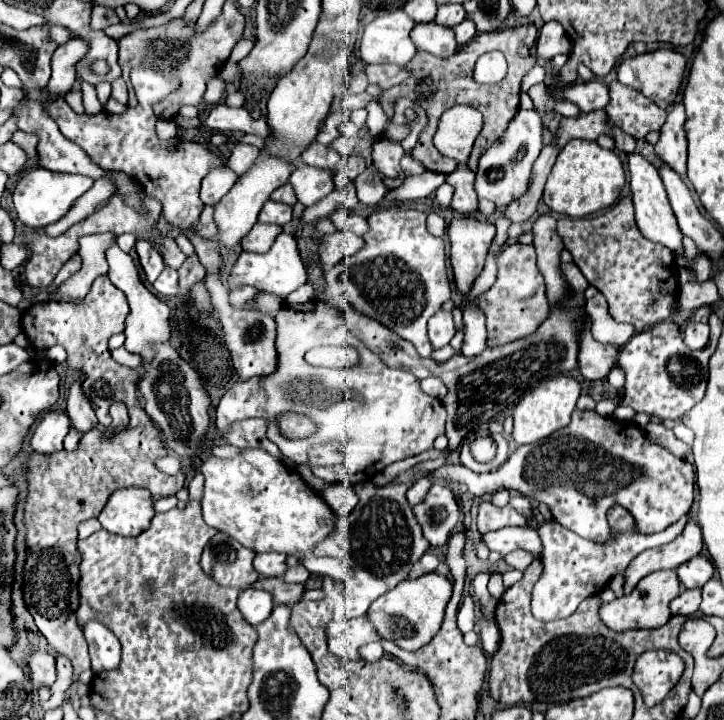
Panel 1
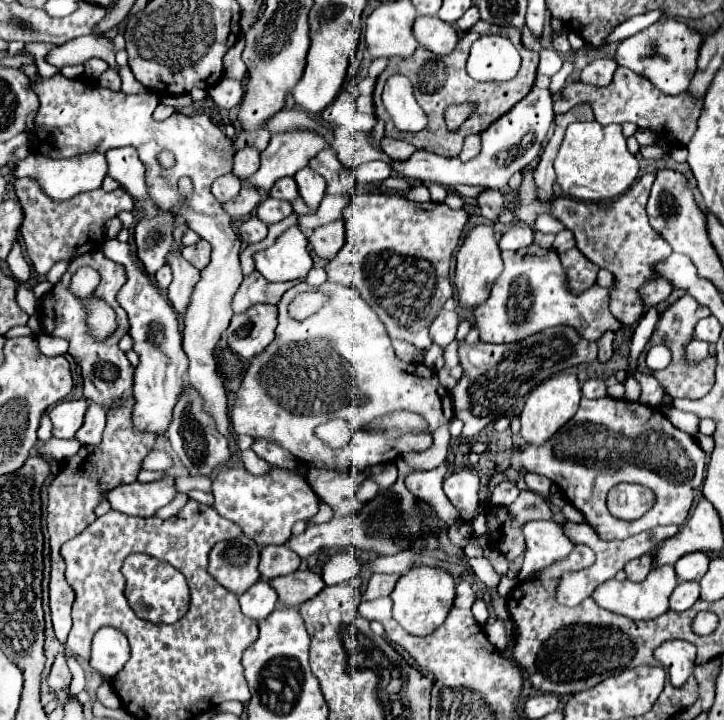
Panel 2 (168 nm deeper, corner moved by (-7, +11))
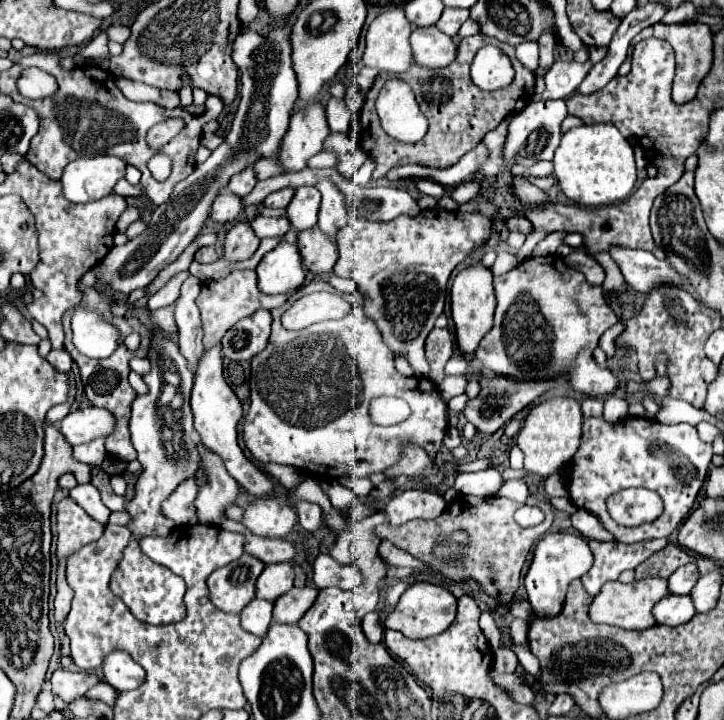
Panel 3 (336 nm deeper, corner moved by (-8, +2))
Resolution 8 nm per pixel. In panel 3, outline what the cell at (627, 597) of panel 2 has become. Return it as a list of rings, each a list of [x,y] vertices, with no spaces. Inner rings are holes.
[[[648,577],[648,579],[632,581],[632,583],[610,581],[594,597],[594,601],[590,605],[590,619],[594,623],[616,625],[622,629],[648,629],[648,627],[656,625],[656,621],[652,617],[652,607],[666,595],[668,595],[668,581],[666,579]]]

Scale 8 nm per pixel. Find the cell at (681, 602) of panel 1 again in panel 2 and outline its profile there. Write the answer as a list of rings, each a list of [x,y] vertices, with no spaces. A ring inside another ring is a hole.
[[[679,582],[679,586],[673,590],[671,598],[669,598],[669,608],[683,612],[687,608],[691,608],[695,602],[699,600],[699,584],[693,582]]]

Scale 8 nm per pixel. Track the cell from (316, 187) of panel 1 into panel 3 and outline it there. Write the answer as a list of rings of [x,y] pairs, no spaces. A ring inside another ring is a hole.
[[[300,187],[296,189],[296,195],[286,209],[286,217],[298,231],[312,229],[318,223],[318,207],[320,191],[316,187]]]

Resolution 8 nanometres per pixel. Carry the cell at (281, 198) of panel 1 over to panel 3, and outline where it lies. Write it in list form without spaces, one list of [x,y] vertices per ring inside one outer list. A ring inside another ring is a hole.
[[[286,187],[286,189],[280,189],[280,191],[276,191],[276,193],[270,193],[270,195],[264,199],[264,207],[284,209],[284,207],[288,207],[288,203],[292,201],[292,195],[294,195],[294,189],[292,189],[292,187]]]

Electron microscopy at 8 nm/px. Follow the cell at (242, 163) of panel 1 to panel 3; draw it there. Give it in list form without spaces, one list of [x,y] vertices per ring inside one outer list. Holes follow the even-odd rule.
[[[248,167],[230,179],[228,189],[238,197],[246,197],[254,189],[254,185],[256,185],[256,173],[252,167]]]

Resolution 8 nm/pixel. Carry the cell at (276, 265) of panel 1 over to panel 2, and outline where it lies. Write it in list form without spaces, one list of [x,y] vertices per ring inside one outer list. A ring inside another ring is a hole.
[[[297,226],[285,230],[273,246],[255,252],[253,260],[257,272],[261,272],[269,282],[301,280],[313,268],[307,238]]]

